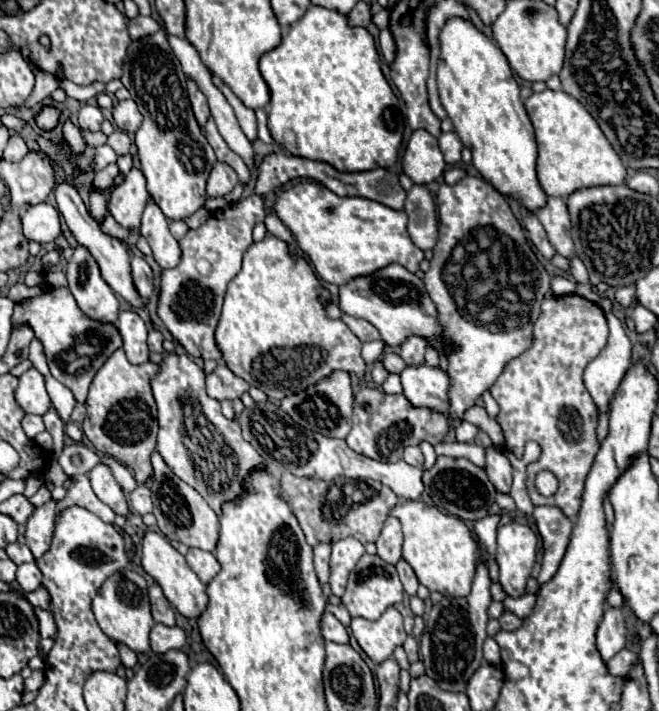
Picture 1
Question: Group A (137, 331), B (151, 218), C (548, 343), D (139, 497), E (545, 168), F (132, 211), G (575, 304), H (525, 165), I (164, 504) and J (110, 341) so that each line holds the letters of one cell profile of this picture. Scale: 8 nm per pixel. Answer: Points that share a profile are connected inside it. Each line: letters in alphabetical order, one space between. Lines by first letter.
A
B
C G
D
E
F
H
I
J

